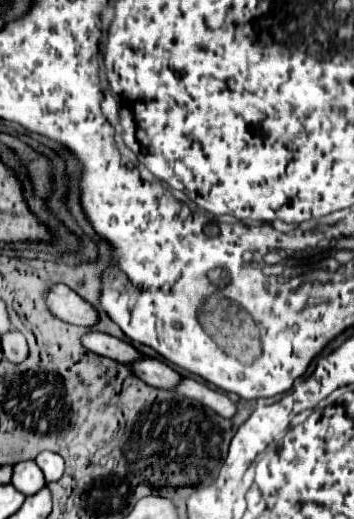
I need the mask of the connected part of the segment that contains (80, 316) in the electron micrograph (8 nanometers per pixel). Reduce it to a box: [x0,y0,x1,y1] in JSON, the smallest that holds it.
[47,285,99,327]

